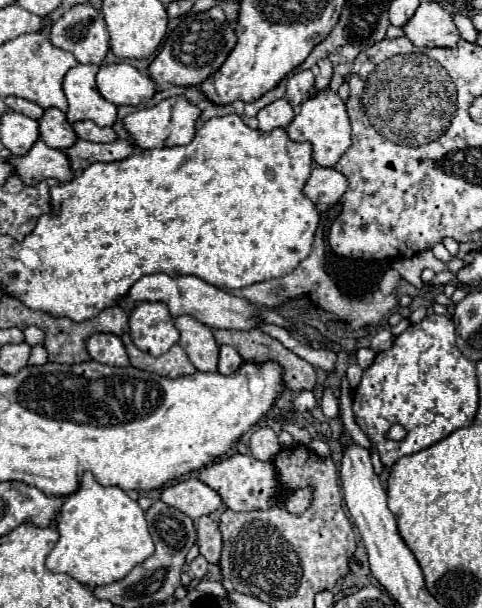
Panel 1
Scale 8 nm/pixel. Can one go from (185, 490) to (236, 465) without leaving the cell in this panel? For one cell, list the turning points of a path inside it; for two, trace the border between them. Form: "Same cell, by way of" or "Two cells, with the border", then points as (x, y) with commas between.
Two cells, with the border (196, 474), (200, 481), (203, 481), (210, 489), (213, 489), (220, 495), (224, 507)

